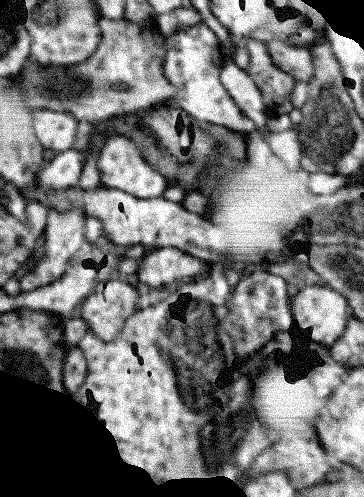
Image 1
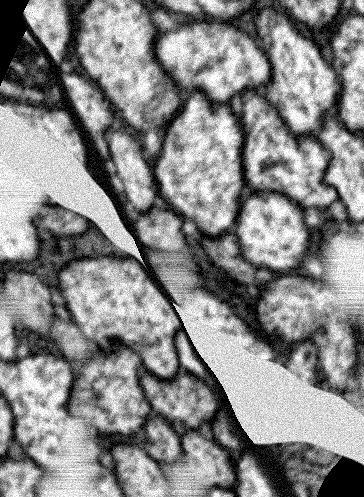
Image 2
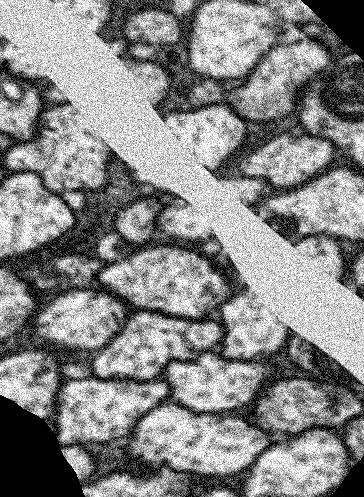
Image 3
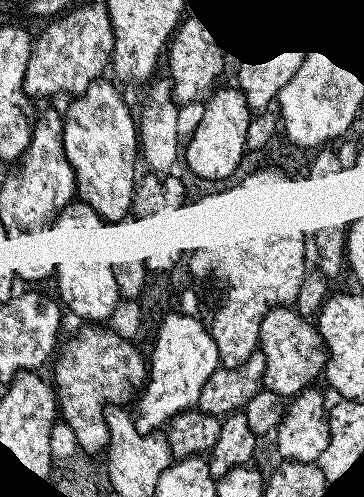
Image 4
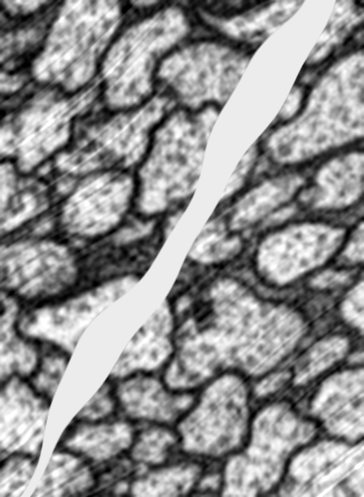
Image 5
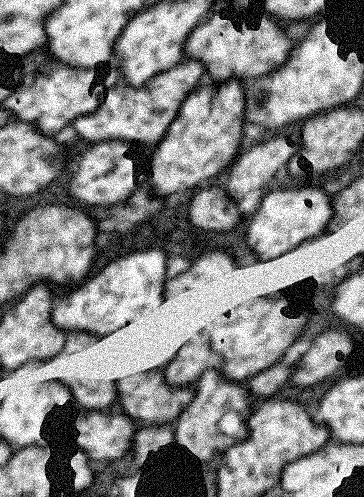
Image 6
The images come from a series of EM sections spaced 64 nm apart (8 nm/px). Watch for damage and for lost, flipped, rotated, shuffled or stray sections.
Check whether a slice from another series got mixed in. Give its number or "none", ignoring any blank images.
1

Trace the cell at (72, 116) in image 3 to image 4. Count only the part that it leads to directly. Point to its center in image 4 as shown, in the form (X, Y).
(237, 279)

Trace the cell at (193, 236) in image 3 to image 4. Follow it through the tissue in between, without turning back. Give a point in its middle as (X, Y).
(159, 120)

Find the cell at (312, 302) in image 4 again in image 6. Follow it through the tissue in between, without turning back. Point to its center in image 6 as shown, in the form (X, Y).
(263, 385)

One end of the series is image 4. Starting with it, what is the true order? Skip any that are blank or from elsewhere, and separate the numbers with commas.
4, 5, 2, 6, 3

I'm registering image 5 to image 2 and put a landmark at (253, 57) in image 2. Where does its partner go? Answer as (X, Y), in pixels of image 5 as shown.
(169, 64)

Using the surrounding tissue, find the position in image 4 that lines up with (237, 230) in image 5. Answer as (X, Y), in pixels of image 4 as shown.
(167, 184)

